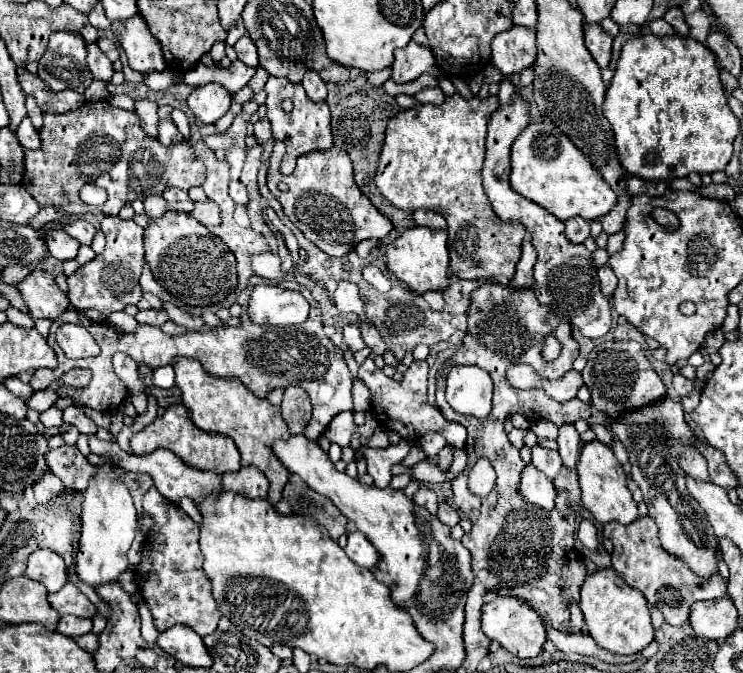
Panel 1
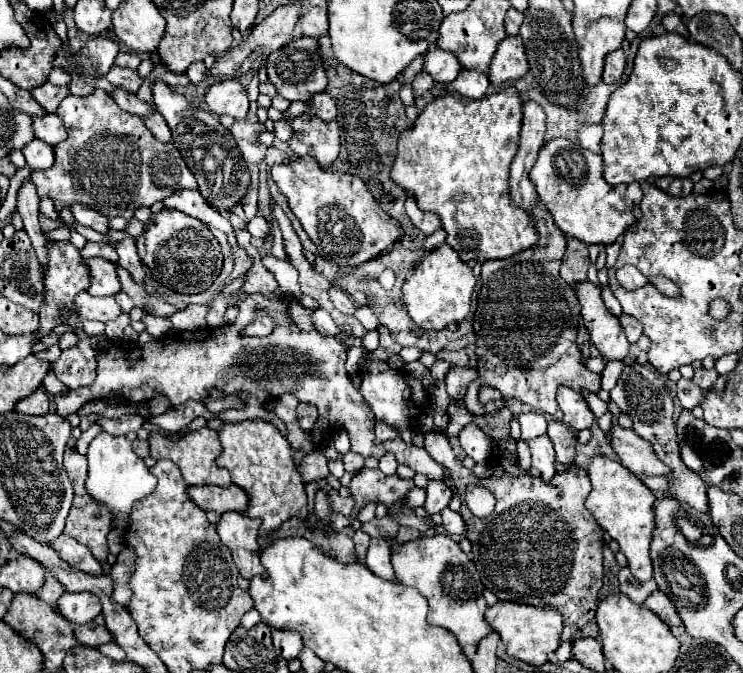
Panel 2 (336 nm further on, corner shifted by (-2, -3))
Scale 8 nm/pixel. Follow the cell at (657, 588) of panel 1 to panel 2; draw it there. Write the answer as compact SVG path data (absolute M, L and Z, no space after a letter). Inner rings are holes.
M660 590L652 592L646 602L646 608L650 608L656 616L660 616L668 626L680 626L680 618L676 616L676 608L672 608L672 602L668 600L668 596L664 596Z

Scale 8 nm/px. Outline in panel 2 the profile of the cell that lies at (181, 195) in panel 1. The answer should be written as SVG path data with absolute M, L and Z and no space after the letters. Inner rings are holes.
M178 190L164 200L164 206L184 212L192 218L198 218L204 224L208 224L210 228L218 228L226 234L234 234L230 220L226 216L220 216L220 212L214 212L214 208L208 208L208 204L204 204L198 190Z

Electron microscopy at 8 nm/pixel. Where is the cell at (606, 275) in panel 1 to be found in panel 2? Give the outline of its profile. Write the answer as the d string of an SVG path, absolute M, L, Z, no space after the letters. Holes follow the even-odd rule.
M622 314L618 320L620 320L622 330L624 330L624 334L626 334L626 338L628 338L630 342L636 342L636 340L642 336L642 328L640 328L640 322L638 322L636 318Z

